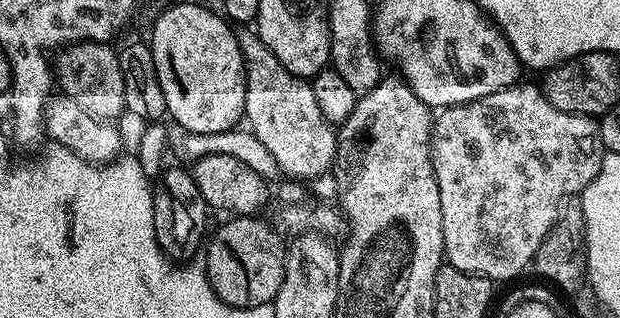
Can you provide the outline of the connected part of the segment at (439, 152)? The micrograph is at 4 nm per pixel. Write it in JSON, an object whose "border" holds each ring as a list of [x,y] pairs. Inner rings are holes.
{"border":[[[519,81],[516,86],[509,86],[500,92],[492,92],[488,96],[477,98],[471,102],[439,109],[432,122],[430,159],[434,165],[434,175],[440,188],[440,212],[444,224],[444,248],[442,252],[445,261],[464,272],[479,274],[498,284],[516,277],[525,266],[527,269],[533,263],[534,253],[540,248],[544,236],[548,236],[552,224],[558,218],[558,210],[563,202],[568,198],[581,195],[584,187],[600,172],[604,157],[604,147],[598,131],[598,122],[591,115],[560,112],[560,108],[556,108],[546,99],[541,85],[533,86],[532,83],[526,81]]]}

